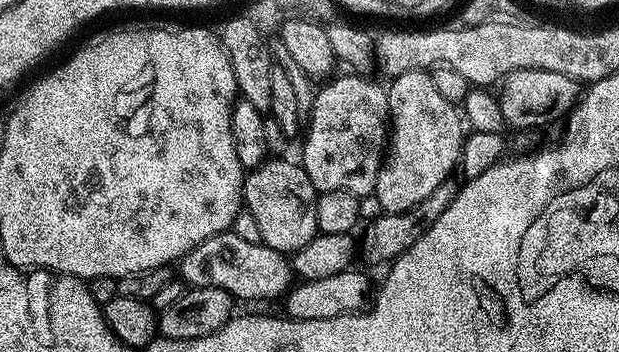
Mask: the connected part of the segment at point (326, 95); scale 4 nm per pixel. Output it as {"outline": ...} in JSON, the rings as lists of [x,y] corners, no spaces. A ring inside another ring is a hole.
{"outline":[[[344,74],[348,75],[327,82],[312,103],[312,116],[306,119],[308,136],[304,139],[302,166],[317,192],[345,191],[357,197],[371,196],[386,155],[388,92],[359,74]]]}

